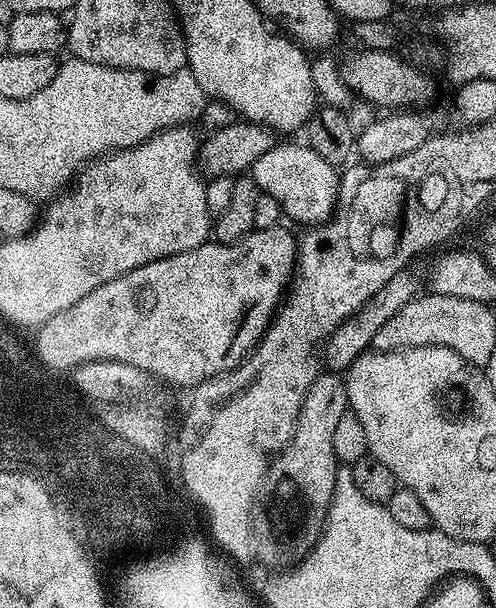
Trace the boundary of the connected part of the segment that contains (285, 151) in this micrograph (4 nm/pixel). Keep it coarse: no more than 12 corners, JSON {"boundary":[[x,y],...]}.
{"boundary":[[273,144],[252,165],[281,215],[319,227],[337,167],[307,144]]}

